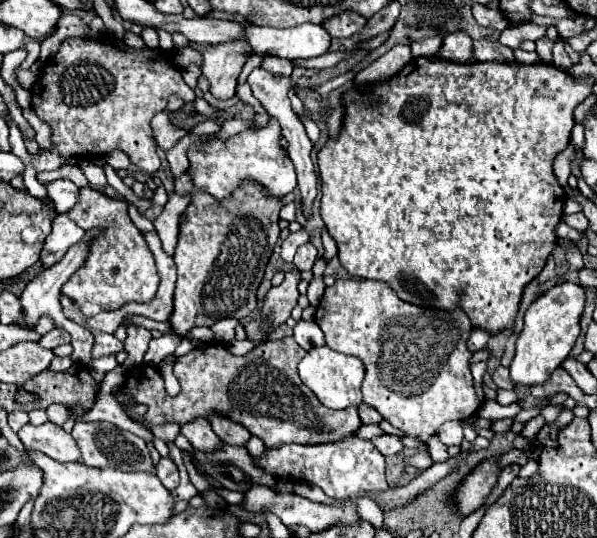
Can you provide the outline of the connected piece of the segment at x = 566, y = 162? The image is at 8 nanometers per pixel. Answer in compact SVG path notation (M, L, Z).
M568 144L568 148L564 148L554 160L554 174L560 182L560 186L566 186L566 180L572 172L572 154L574 154L574 146Z

